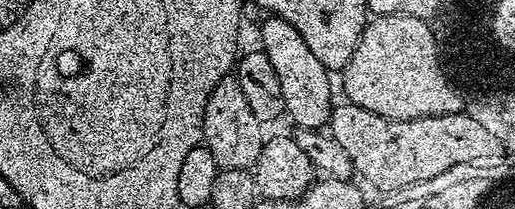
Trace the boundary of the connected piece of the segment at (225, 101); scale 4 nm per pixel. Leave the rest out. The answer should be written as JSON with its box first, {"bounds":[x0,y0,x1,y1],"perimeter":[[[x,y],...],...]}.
{"bounds":[202,74,265,169],"perimeter":[[[234,74],[225,75],[213,89],[209,101],[205,107],[203,118],[202,146],[213,153],[213,161],[217,161],[220,169],[251,169],[261,157],[261,149],[265,142],[264,124],[253,117],[253,109],[245,102],[245,93],[241,93],[241,85],[235,79]]]}

